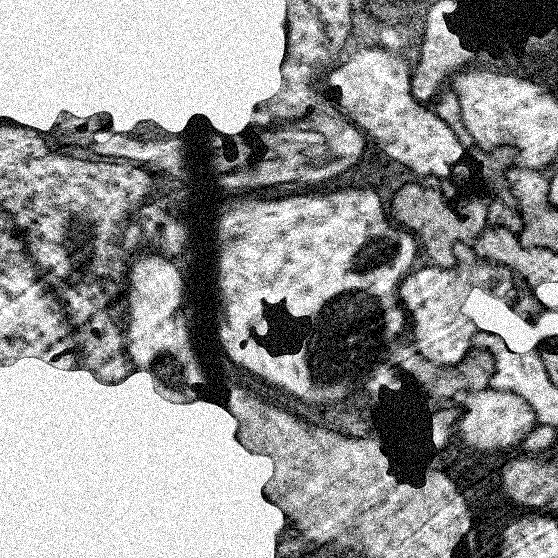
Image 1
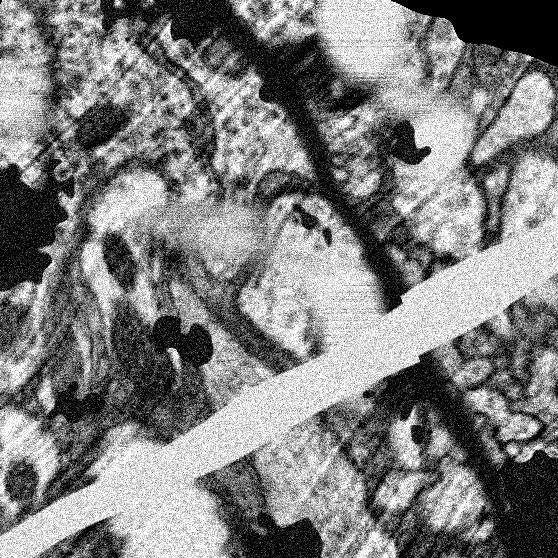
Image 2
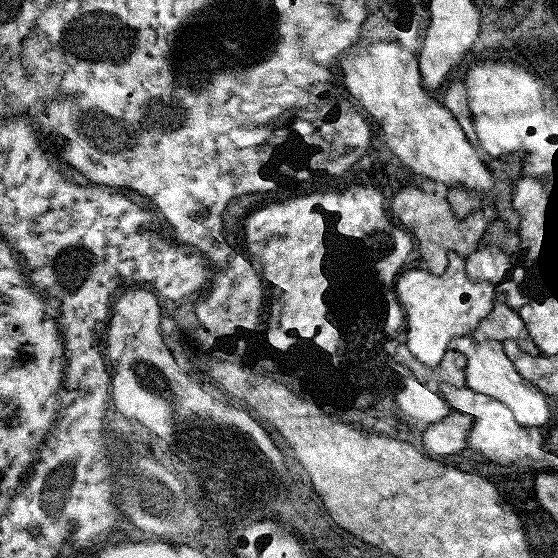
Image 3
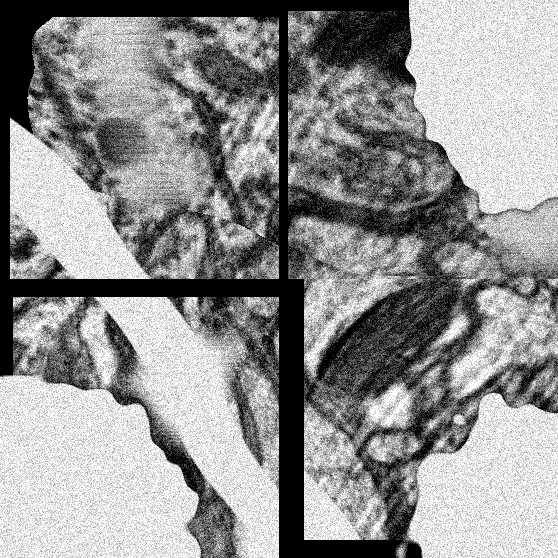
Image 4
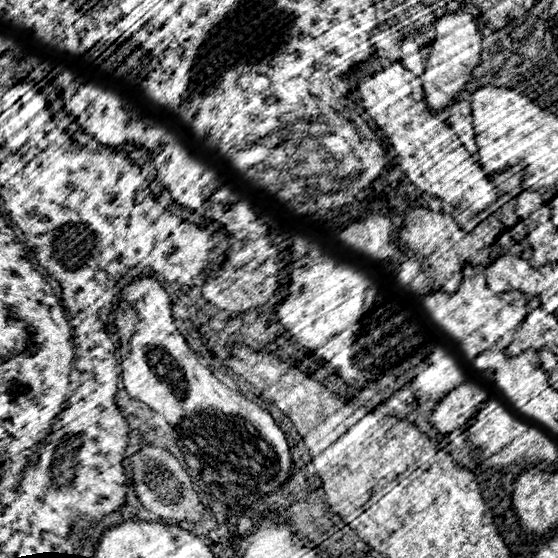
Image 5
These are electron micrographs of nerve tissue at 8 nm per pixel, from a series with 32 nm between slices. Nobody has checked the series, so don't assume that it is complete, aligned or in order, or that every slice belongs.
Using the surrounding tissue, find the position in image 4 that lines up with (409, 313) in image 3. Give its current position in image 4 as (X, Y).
(481, 323)

